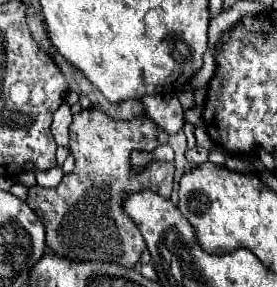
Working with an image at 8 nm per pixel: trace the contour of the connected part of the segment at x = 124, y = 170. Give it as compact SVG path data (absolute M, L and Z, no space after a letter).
M87 108L75 114L69 132L69 150L75 156L73 172L65 174L55 188L33 186L25 200L45 226L47 248L75 260L103 260L135 268L145 250L145 240L135 222L123 212L123 196L143 190L159 190L159 194L169 198L175 166L173 162L151 160L139 174L133 174L131 152L153 152L157 146L167 144L167 132L147 116L115 120L97 108Z

